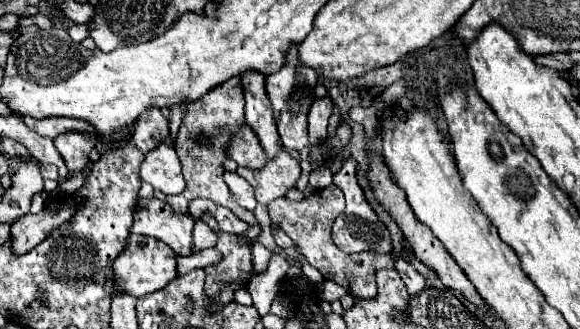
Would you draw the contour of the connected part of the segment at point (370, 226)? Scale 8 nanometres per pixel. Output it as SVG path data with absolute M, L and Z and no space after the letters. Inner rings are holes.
M348 157L338 173L334 173L334 185L342 189L346 197L346 209L338 215L332 227L332 239L344 253L360 253L360 251L376 251L376 253L390 253L392 251L392 239L384 223L376 217L368 201L364 199L364 193L356 181L356 161Z

